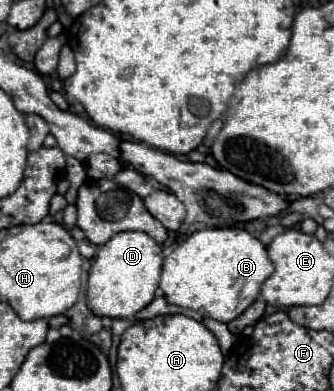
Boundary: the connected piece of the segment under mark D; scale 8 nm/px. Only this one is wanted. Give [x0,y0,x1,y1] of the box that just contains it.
[89,231,163,317]

